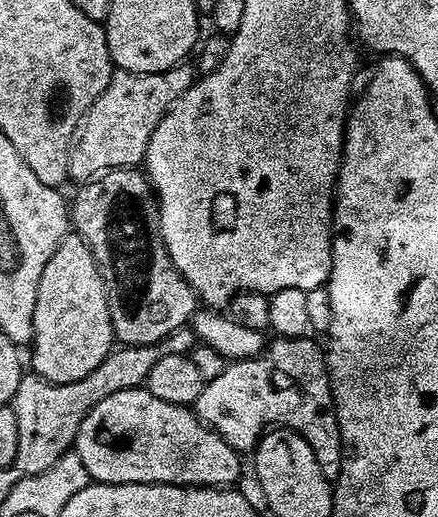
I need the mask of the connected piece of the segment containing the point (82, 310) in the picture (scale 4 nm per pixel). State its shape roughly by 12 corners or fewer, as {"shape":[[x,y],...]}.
{"shape":[[67,233],[36,288],[33,373],[80,380],[115,342],[97,262]]}

